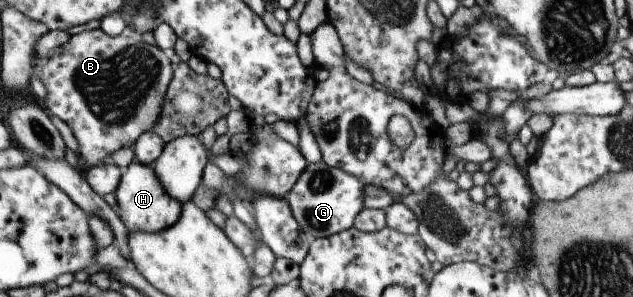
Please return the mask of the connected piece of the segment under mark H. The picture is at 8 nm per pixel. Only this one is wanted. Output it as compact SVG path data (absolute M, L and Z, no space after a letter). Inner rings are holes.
M134 161L128 165L127 169L126 173L121 176L115 191L116 206L120 209L118 215L122 217L122 223L126 225L126 229L130 233L138 233L138 231L140 233L158 233L158 231L172 227L181 216L182 203L172 199L164 191L152 166Z

